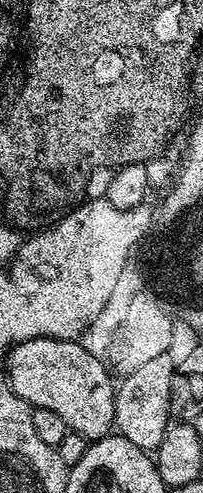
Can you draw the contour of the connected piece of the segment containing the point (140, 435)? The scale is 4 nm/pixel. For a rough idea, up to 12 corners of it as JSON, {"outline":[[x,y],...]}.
{"outline":[[174,360],[133,367],[115,431],[149,454],[170,427]]}

